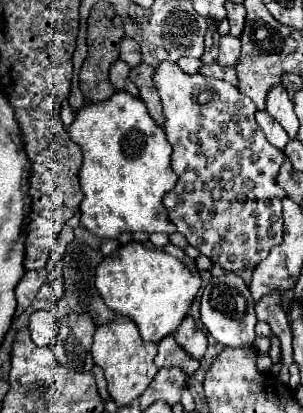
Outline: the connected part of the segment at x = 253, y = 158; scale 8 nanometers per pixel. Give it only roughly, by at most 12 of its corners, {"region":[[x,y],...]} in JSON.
{"region":[[156,68],[176,188],[168,218],[226,272],[282,244],[256,106]]}

